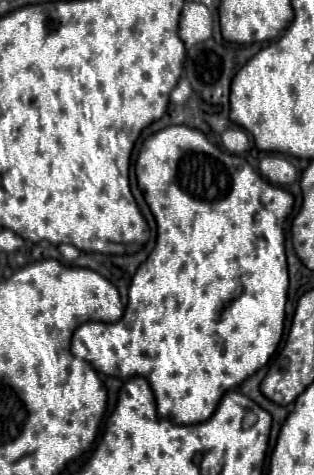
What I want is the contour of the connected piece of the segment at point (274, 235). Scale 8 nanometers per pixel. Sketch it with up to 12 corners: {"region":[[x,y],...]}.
{"region":[[202,131],[144,139],[158,225],[72,353],[212,417],[283,334],[290,192]]}

